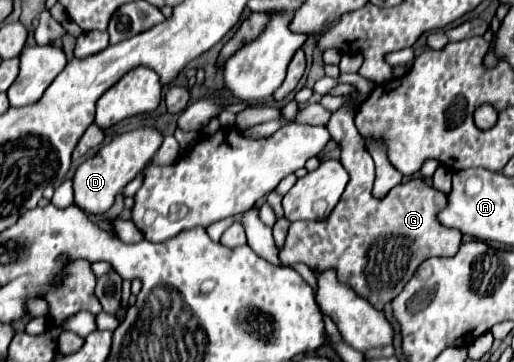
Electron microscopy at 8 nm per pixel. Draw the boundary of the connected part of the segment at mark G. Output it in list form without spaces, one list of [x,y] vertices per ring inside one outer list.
[[[353,91],[349,95],[349,101],[343,103],[337,111],[333,111],[331,119],[327,123],[331,139],[341,149],[341,159],[339,161],[343,163],[343,167],[349,171],[349,177],[351,177],[349,183],[347,183],[347,189],[345,189],[341,201],[339,201],[339,205],[329,215],[329,219],[291,223],[289,235],[287,235],[285,245],[281,249],[281,261],[283,261],[283,265],[305,263],[307,267],[317,269],[317,271],[335,269],[339,281],[349,283],[353,287],[353,291],[359,293],[363,299],[367,299],[375,309],[383,309],[385,303],[393,301],[395,295],[399,295],[403,291],[407,281],[413,277],[413,273],[417,271],[417,267],[425,259],[455,255],[459,251],[459,245],[461,245],[461,233],[455,231],[455,229],[447,229],[447,227],[437,223],[437,213],[439,213],[439,209],[443,209],[443,205],[447,205],[447,195],[433,189],[431,185],[427,185],[421,177],[413,177],[413,179],[397,185],[397,189],[393,189],[381,201],[377,201],[371,195],[373,159],[371,159],[369,151],[365,149],[363,139],[357,133],[355,123],[353,123],[353,111],[355,111],[357,105],[359,105],[359,99],[357,99],[357,93]]]

